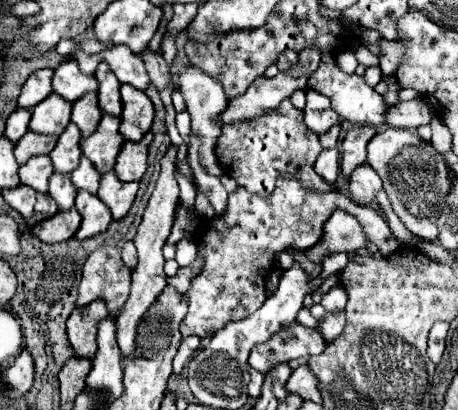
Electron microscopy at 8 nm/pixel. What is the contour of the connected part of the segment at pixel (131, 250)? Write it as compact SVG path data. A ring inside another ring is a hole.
M131 240L123 244L123 250L121 250L121 258L123 258L123 262L125 262L129 268L135 268L137 252L135 252L135 244L133 244Z

